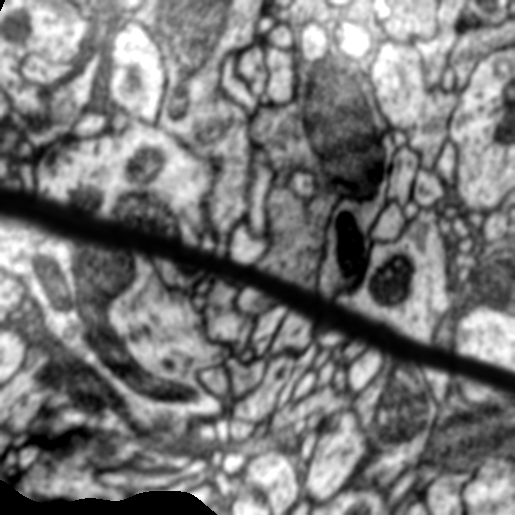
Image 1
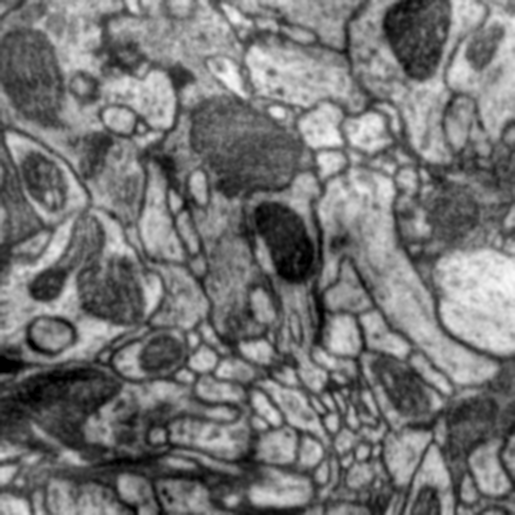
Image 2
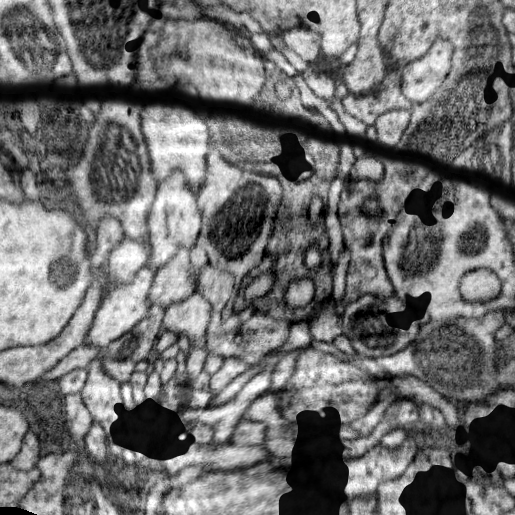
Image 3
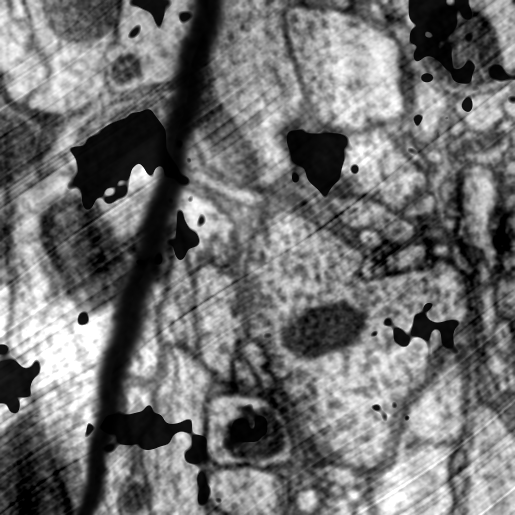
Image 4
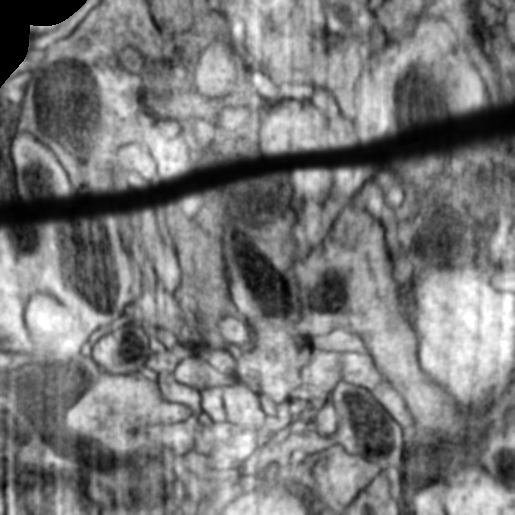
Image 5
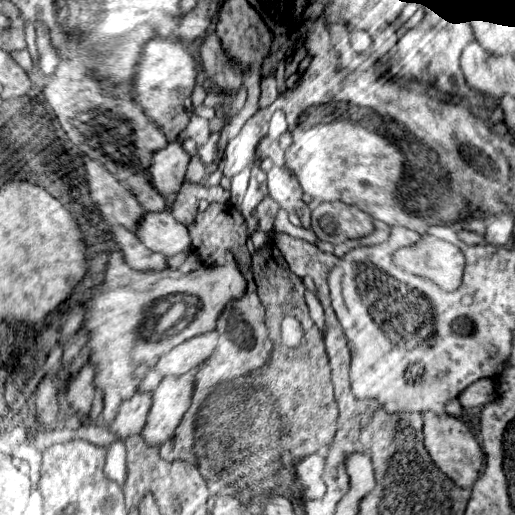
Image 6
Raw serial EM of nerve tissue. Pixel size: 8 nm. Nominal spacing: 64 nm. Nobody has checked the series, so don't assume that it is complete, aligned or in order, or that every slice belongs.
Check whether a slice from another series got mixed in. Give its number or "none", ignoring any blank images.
4

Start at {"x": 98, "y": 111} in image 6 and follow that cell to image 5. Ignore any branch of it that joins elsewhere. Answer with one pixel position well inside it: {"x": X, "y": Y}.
{"x": 365, "y": 427}

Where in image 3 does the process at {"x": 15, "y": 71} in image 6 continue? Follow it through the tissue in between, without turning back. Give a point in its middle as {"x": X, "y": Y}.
{"x": 2, "y": 443}

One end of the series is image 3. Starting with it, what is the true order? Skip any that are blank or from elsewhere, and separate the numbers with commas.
3, 2, 5, 1, 6

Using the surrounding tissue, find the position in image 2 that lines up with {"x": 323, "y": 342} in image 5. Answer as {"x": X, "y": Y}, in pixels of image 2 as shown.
{"x": 332, "y": 301}

